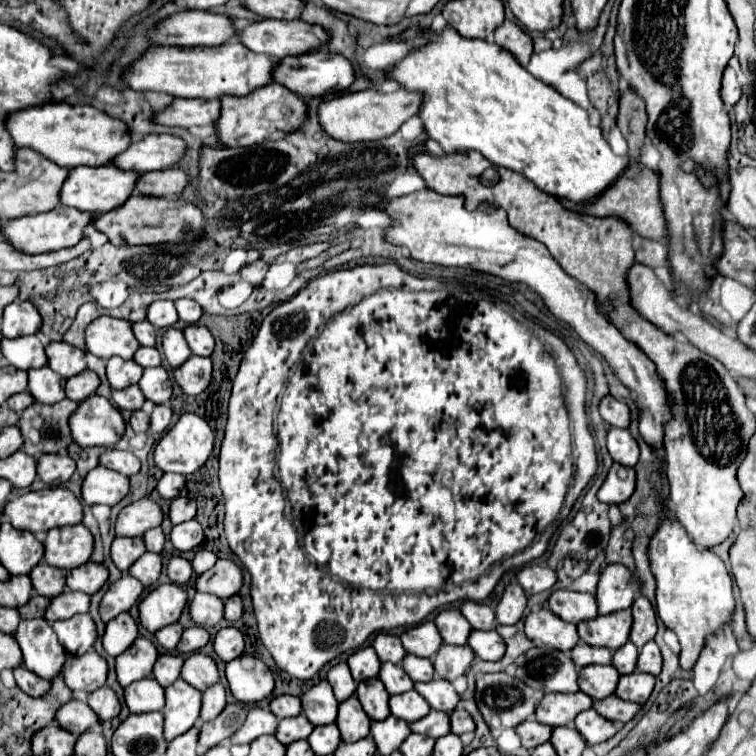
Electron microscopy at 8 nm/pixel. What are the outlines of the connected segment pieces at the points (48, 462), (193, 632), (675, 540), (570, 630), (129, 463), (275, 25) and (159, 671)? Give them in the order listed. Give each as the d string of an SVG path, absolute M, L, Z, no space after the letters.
M43 454L37 458L37 476L49 484L49 486L59 486L67 482L75 472L75 462L69 456L59 456L59 454Z
M191 626L187 630L183 630L183 636L177 644L177 652L179 654L193 654L197 650L201 650L205 644L209 642L209 634L205 628L199 628L199 626Z
M663 516L657 530L653 532L647 546L649 566L657 582L657 616L667 628L671 628L681 642L681 668L691 670L697 662L697 656L705 644L705 636L713 634L725 622L729 622L735 600L731 576L723 560L711 550L701 550L693 546L691 538L685 534L677 518Z
M547 608L535 610L525 618L525 634L529 640L553 646L557 650L571 650L579 642L575 624L561 622L561 618Z
M107 448L101 456L99 456L99 464L107 466L123 476L133 476L139 472L141 464L137 460L137 456L133 452L127 450L115 450L115 448Z
M259 20L237 32L237 40L253 52L273 58L297 56L311 48L319 48L327 40L321 26L303 20Z
M165 652L165 654L161 654L157 658L157 662L153 666L153 678L165 688L165 686L173 684L179 678L181 666L183 666L183 658L181 656Z

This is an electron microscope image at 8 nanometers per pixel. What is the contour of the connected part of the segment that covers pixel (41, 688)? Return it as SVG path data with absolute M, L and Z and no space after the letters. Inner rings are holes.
M17 666L13 670L13 674L17 680L17 686L29 696L41 696L49 690L49 680L43 680L41 676L33 674L31 670L25 670L25 666Z

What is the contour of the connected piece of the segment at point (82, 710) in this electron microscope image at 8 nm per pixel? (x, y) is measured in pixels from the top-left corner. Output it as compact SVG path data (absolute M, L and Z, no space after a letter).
M71 700L71 702L63 704L57 710L55 720L71 734L83 734L93 722L99 722L97 714L93 714L93 710L87 706L87 702L81 702L81 700Z

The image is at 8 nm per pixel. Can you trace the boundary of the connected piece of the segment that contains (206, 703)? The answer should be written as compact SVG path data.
M213 684L203 692L203 704L201 704L201 720L213 720L221 714L225 708L225 688L223 684Z

